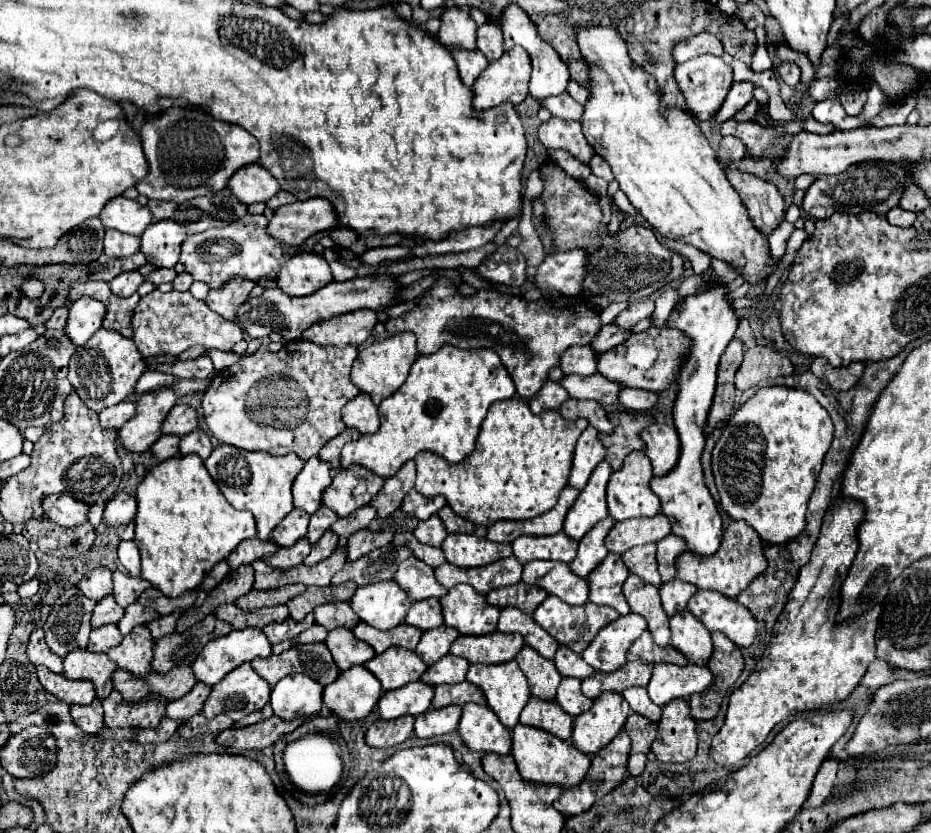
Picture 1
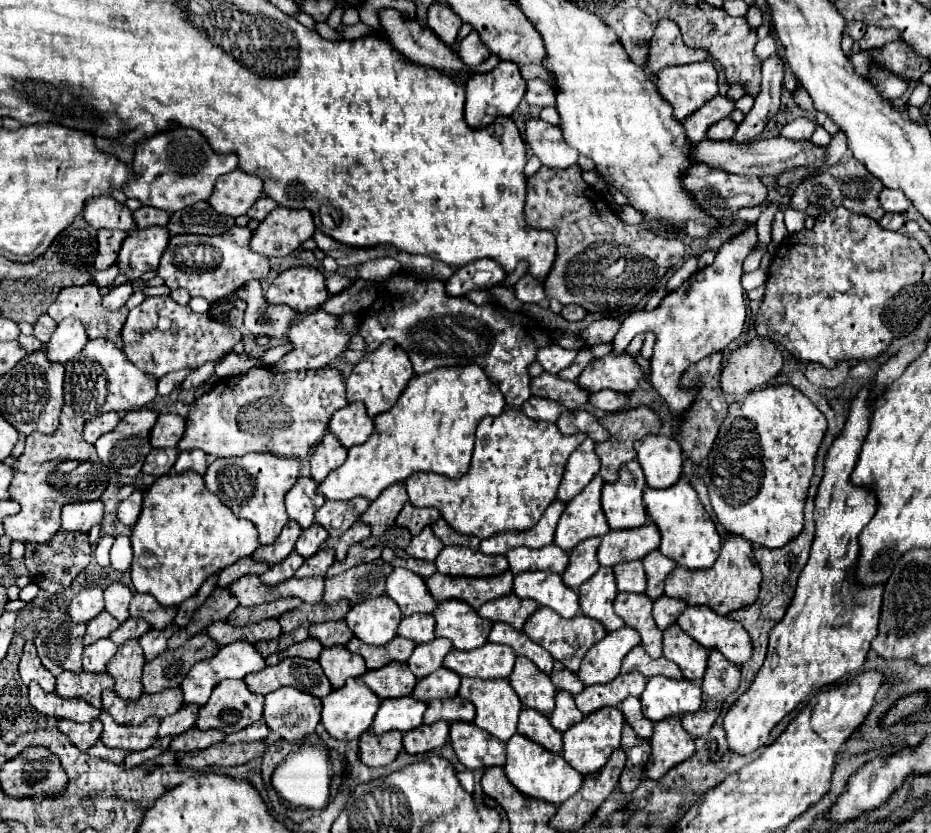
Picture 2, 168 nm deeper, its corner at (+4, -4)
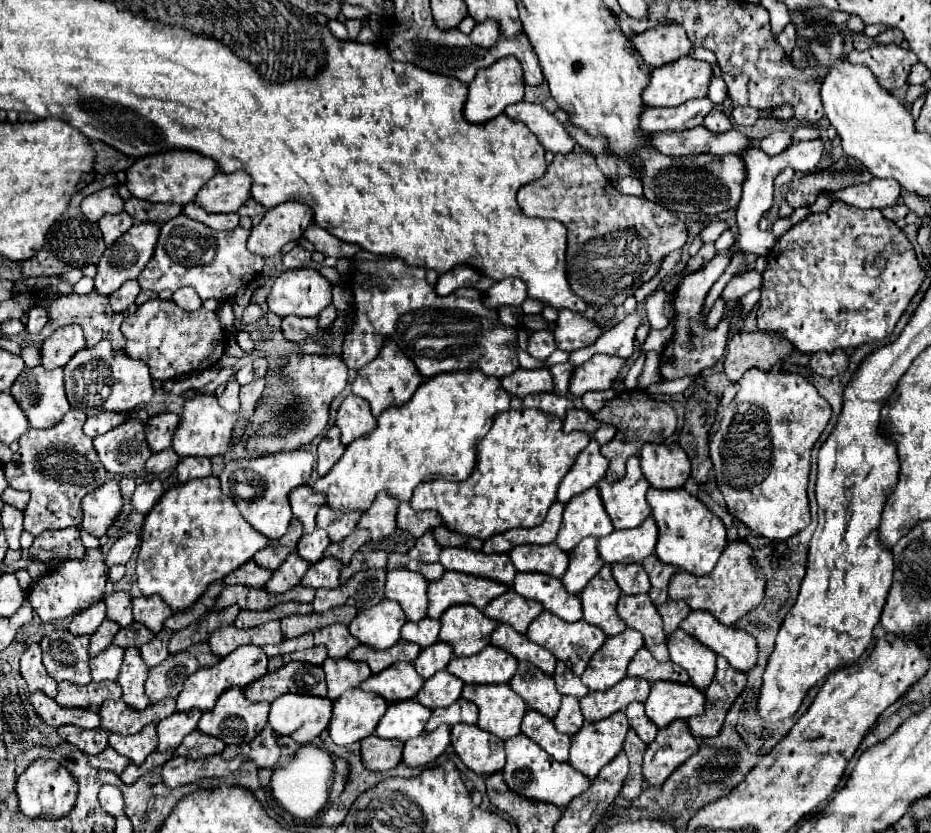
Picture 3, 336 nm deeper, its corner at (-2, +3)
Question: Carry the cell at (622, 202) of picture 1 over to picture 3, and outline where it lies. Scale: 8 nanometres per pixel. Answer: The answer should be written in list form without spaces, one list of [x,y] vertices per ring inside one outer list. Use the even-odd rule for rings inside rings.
[[[634,175],[622,177],[622,179],[616,183],[616,189],[618,189],[622,195],[642,195],[642,183],[640,183],[640,179],[634,177]]]

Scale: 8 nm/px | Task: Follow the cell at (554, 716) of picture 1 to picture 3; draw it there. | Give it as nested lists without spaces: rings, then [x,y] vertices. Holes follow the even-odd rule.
[[[528,709],[524,715],[524,721],[522,721],[522,733],[528,735],[530,739],[534,739],[556,761],[568,761],[570,737],[564,733],[558,733],[558,729],[554,729],[552,719],[542,717],[534,709]]]

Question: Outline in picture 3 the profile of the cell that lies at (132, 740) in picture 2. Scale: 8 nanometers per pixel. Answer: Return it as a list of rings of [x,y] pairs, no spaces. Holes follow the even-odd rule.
[[[146,725],[146,729],[142,729],[142,733],[136,733],[130,737],[118,737],[116,733],[110,733],[108,743],[118,753],[126,755],[132,763],[140,765],[152,751],[156,751],[156,745],[158,745],[156,725]]]

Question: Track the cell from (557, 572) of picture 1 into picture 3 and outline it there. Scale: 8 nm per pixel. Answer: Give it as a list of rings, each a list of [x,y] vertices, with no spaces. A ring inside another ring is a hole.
[[[516,573],[512,589],[526,599],[540,601],[546,611],[552,611],[564,621],[582,619],[582,603],[578,595],[566,591],[562,581],[556,577],[538,577],[536,573]]]

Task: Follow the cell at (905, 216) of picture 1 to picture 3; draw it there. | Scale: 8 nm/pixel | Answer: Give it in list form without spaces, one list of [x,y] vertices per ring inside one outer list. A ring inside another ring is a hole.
[[[896,203],[896,205],[892,205],[892,207],[882,209],[882,215],[884,215],[886,219],[890,219],[890,221],[900,223],[900,221],[908,215],[908,211],[910,211],[910,209],[908,209],[904,203]]]

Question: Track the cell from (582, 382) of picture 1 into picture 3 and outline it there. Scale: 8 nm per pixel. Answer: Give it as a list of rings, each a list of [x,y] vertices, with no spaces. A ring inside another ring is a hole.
[[[518,369],[510,377],[502,379],[502,387],[518,397],[526,397],[532,393],[552,393],[554,391],[554,379],[550,377],[548,369]]]

